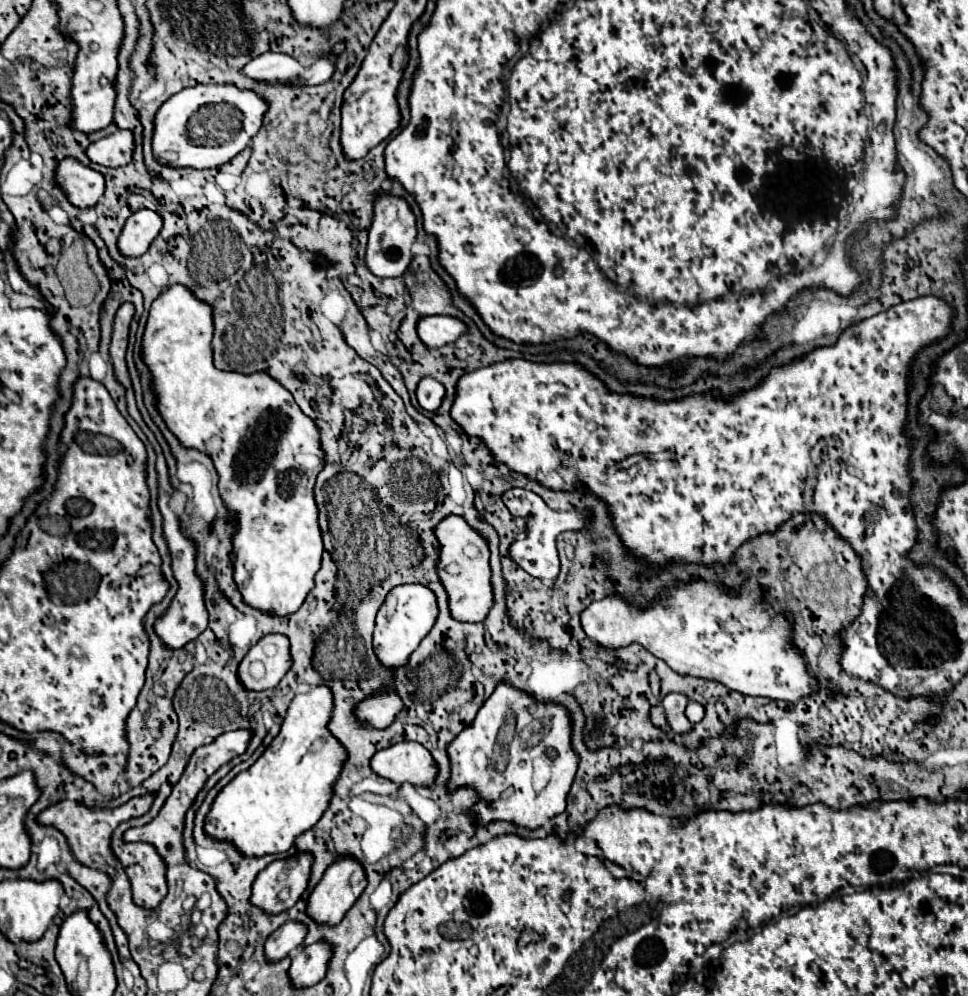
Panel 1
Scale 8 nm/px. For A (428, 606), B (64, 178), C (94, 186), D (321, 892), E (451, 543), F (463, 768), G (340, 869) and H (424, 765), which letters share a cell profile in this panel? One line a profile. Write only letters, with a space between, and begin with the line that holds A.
A
B C
D G
E
F
H

